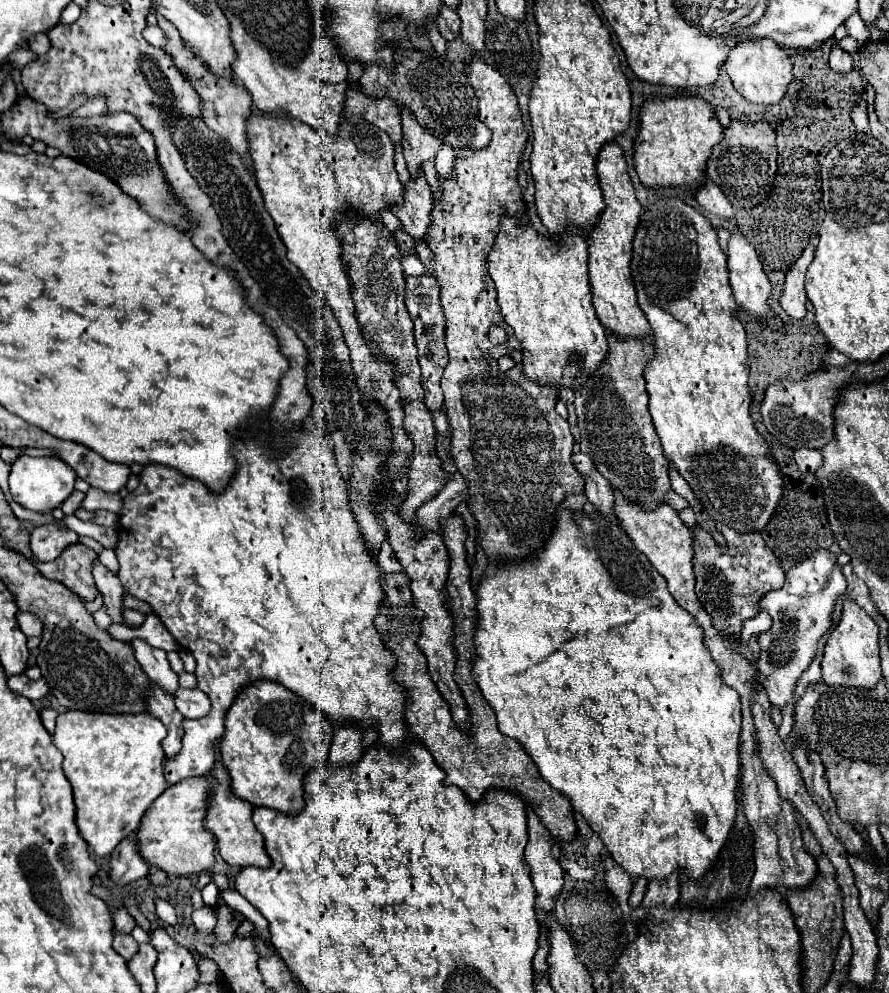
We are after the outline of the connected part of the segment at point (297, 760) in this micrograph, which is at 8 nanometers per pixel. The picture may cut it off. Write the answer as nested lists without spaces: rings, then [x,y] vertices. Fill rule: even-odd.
[[[255,680],[245,686],[239,696],[233,700],[233,706],[225,714],[225,734],[221,738],[221,762],[231,776],[233,794],[247,800],[253,806],[273,808],[277,812],[297,814],[305,806],[303,802],[303,778],[305,774],[319,766],[321,760],[327,762],[329,748],[333,740],[333,724],[329,718],[319,710],[313,708],[305,698],[285,690],[277,682],[269,680]]]

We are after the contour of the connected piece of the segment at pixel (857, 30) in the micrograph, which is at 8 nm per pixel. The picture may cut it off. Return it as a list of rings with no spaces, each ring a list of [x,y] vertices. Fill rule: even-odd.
[[[859,14],[849,16],[843,24],[845,24],[845,28],[847,28],[847,32],[849,32],[851,38],[855,38],[857,42],[865,42],[865,28],[863,28],[863,24],[861,24],[861,16],[859,16]]]

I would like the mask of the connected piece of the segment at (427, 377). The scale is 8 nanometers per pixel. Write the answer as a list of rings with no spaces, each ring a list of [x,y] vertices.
[[[429,274],[423,276],[409,276],[407,278],[407,292],[405,292],[405,304],[409,310],[409,316],[413,320],[413,334],[415,334],[415,346],[417,346],[417,360],[421,366],[421,384],[425,390],[425,406],[435,412],[443,408],[443,390],[441,390],[441,376],[443,368],[447,366],[447,348],[445,348],[445,316],[439,304],[439,286],[437,280]]]

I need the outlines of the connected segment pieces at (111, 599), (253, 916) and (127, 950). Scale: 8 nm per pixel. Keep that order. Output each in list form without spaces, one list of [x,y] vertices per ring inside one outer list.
[[[99,560],[93,564],[93,576],[95,576],[95,584],[103,596],[103,606],[107,610],[107,614],[111,616],[111,622],[125,624],[121,580],[117,576],[113,576]]]
[[[227,888],[227,890],[223,890],[223,894],[221,894],[221,898],[225,900],[225,904],[229,904],[231,908],[235,908],[239,914],[243,914],[249,922],[253,922],[253,926],[255,926],[255,932],[259,932],[259,934],[263,934],[265,936],[265,940],[269,940],[269,926],[267,926],[267,922],[263,920],[263,916],[237,892],[237,890],[233,890],[233,888]]]
[[[115,934],[115,940],[113,940],[113,948],[125,958],[129,960],[133,954],[137,954],[137,948],[139,944],[133,940],[133,936],[125,936],[125,934]]]

